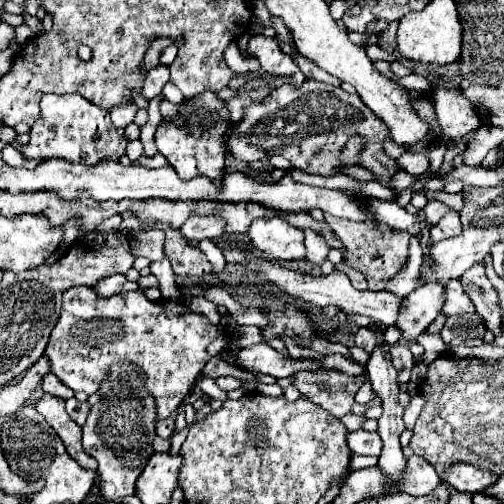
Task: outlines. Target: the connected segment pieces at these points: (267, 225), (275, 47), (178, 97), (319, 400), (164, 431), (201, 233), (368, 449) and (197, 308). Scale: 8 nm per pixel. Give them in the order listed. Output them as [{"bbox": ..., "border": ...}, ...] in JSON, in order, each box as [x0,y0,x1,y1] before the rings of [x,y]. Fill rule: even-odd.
[{"bbox":[248,217,304,259],"border":[[[268,217],[252,221],[248,237],[256,249],[268,259],[302,259],[304,257],[304,233],[292,227],[282,217]]]},{"bbox":[248,35,306,85],"border":[[[254,35],[248,41],[248,51],[256,55],[256,59],[262,65],[262,71],[274,73],[274,75],[290,75],[294,85],[300,85],[306,77],[300,71],[300,67],[294,63],[290,55],[284,55],[278,41],[274,37],[266,35]]]},{"bbox":[162,81,184,105],"border":[[[170,81],[163,87],[162,94],[173,104],[179,105],[184,100],[182,92]]]},{"bbox":[294,369,366,419],"border":[[[336,369],[318,371],[298,371],[294,375],[294,385],[302,395],[312,399],[316,405],[324,407],[330,415],[342,419],[351,413],[352,404],[366,375],[350,377]]]},{"bbox":[156,413,176,439],"border":[[[172,413],[172,417],[160,421],[160,423],[156,425],[156,433],[158,433],[160,437],[164,437],[164,439],[170,439],[170,435],[172,435],[172,431],[174,431],[174,419],[176,419],[176,413]]]},{"bbox":[180,217,224,241],"border":[[[192,217],[180,227],[180,231],[194,241],[216,239],[224,233],[224,221],[220,221],[220,217]]]},{"bbox":[348,431,380,457],"border":[[[354,431],[354,433],[348,433],[348,447],[352,453],[356,455],[372,455],[372,457],[378,457],[380,455],[380,435],[378,433],[370,433],[370,431]]]},{"bbox":[186,297,220,325],"border":[[[186,297],[186,299],[188,299],[188,305],[190,305],[190,309],[192,309],[194,313],[202,313],[202,315],[206,315],[214,325],[220,321],[220,317],[218,317],[218,309],[216,309],[214,303],[206,301],[204,297]]]}]

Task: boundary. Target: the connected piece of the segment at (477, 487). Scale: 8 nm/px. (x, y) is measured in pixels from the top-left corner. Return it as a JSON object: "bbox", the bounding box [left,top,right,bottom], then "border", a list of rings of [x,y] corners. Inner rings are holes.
{"bbox":[442,463,498,493],"border":[[[456,463],[448,469],[448,473],[442,475],[442,481],[450,483],[450,487],[462,491],[462,493],[482,493],[488,485],[496,483],[498,477],[492,473],[480,471],[466,463]]]}

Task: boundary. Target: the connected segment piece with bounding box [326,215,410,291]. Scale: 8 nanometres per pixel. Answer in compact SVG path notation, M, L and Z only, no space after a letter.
M328 217L326 221L330 223L334 235L338 241L342 241L344 249L344 263L356 271L362 271L370 283L370 289L380 291L386 287L386 283L408 263L408 243L410 235L404 231L392 231L388 227L382 227L378 223L366 221L366 223L354 223L354 221L344 221L336 217Z

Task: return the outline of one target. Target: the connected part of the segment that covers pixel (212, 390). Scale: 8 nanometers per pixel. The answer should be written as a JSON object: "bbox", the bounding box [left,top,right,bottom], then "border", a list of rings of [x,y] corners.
{"bbox":[196,375,228,401],"border":[[[200,375],[200,377],[196,379],[196,385],[198,385],[202,391],[206,391],[212,399],[218,399],[218,401],[226,401],[226,399],[228,399],[228,393],[226,393],[224,389],[220,389],[220,387],[214,383],[214,379],[210,379],[210,377],[206,377],[206,375]]]}

